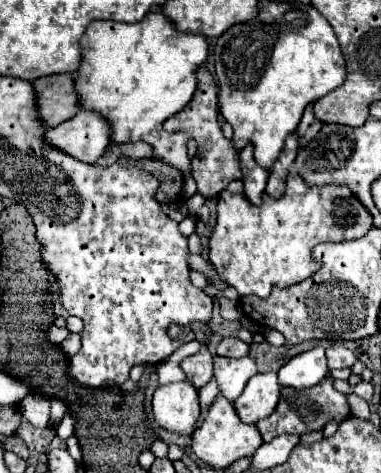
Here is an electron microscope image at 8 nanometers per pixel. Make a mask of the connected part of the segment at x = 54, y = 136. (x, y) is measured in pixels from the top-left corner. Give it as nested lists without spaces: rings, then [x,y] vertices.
[[[80,110],[72,120],[50,128],[46,140],[66,154],[94,164],[112,140],[112,124],[94,110]]]

